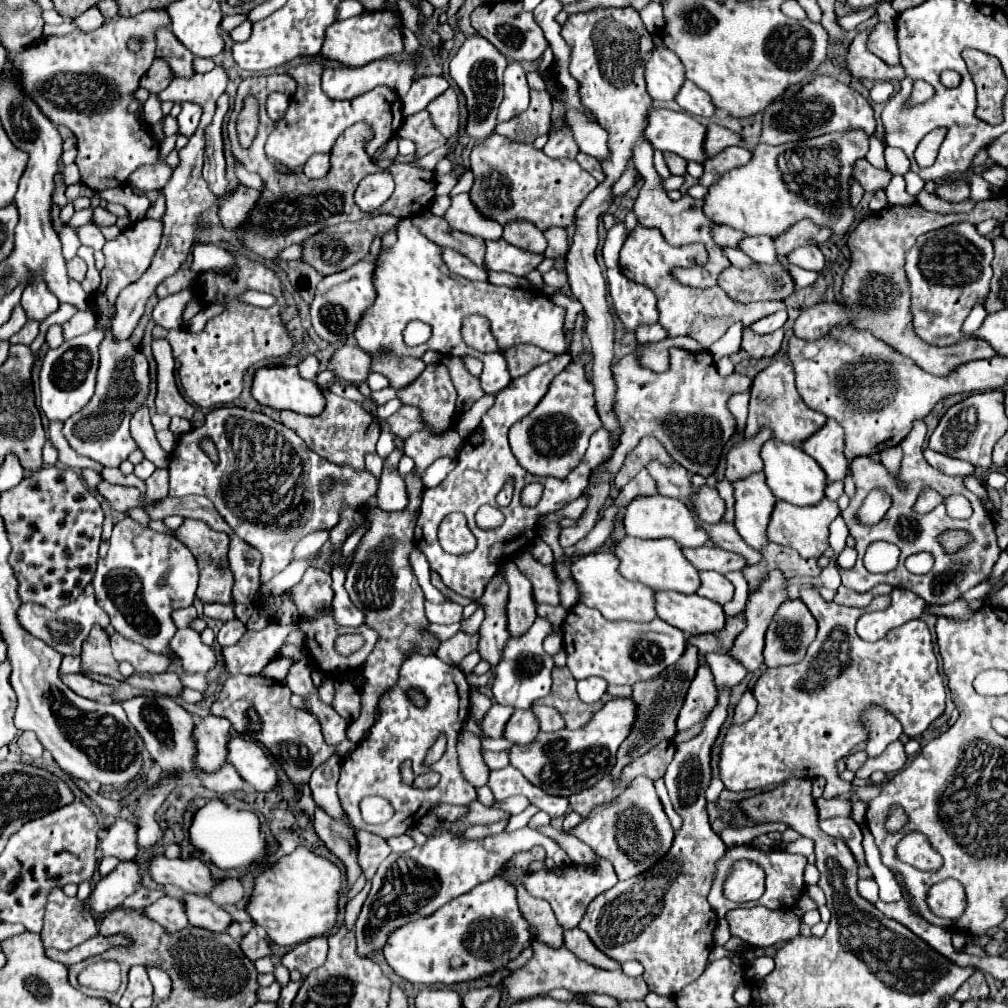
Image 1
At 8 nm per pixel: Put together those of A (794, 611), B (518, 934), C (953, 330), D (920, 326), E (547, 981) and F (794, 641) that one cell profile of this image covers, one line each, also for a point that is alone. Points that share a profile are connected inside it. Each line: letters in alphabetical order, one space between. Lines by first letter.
A F
B
C D
E

